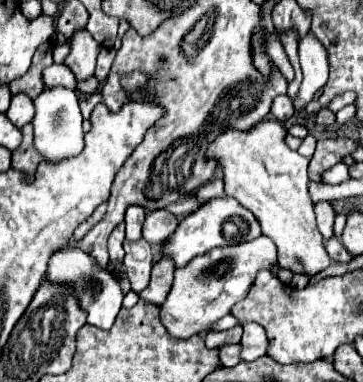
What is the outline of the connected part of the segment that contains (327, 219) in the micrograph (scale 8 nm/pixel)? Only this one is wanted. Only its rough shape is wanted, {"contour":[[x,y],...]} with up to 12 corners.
{"contour":[[318,201],[314,213],[324,239],[332,237],[334,209],[328,201]]}

